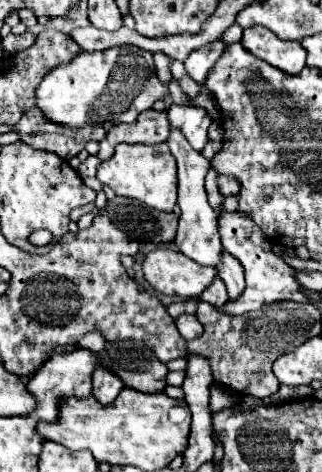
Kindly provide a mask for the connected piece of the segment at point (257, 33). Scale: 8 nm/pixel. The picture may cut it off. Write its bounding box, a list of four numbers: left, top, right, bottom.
[241,26,305,74]

